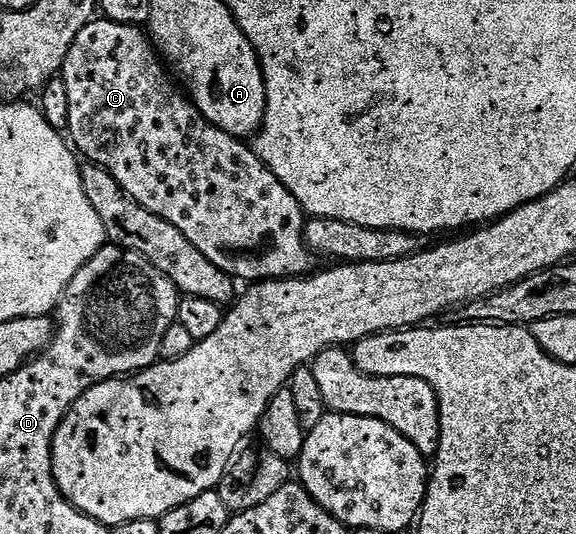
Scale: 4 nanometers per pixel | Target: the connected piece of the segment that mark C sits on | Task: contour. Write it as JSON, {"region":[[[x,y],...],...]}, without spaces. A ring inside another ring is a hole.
{"region":[[[104,19],[89,21],[87,27],[83,27],[83,31],[79,31],[79,35],[75,35],[75,43],[71,43],[71,51],[67,51],[67,59],[59,74],[60,80],[67,83],[67,99],[71,102],[67,137],[75,146],[76,152],[86,162],[106,169],[117,180],[126,197],[133,198],[143,207],[147,207],[147,211],[167,219],[167,223],[171,223],[171,227],[183,231],[183,235],[187,235],[191,247],[195,247],[195,251],[203,251],[203,255],[207,255],[207,259],[211,259],[211,263],[215,263],[215,267],[219,267],[219,271],[223,271],[228,277],[241,283],[242,281],[245,281],[244,283],[260,283],[312,274],[315,269],[315,266],[313,266],[315,254],[309,250],[309,244],[305,241],[307,214],[299,203],[299,199],[295,199],[295,195],[291,195],[291,191],[287,191],[287,187],[283,187],[283,183],[279,183],[276,175],[257,158],[256,152],[250,146],[249,149],[245,146],[248,144],[242,138],[232,137],[227,131],[212,125],[197,110],[192,100],[182,92],[178,82],[170,76],[167,69],[167,74],[165,74],[164,68],[166,69],[166,66],[163,64],[152,40],[138,26],[124,25]]]}

